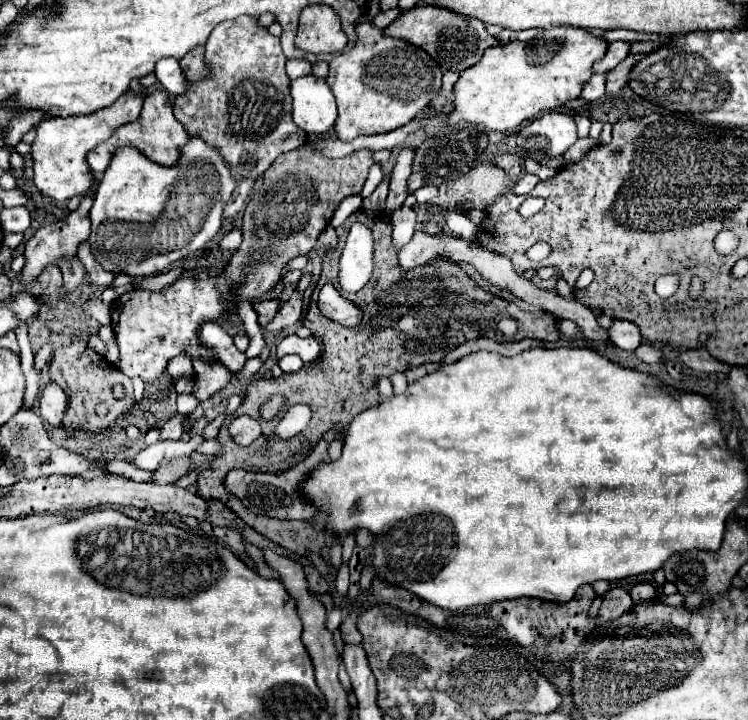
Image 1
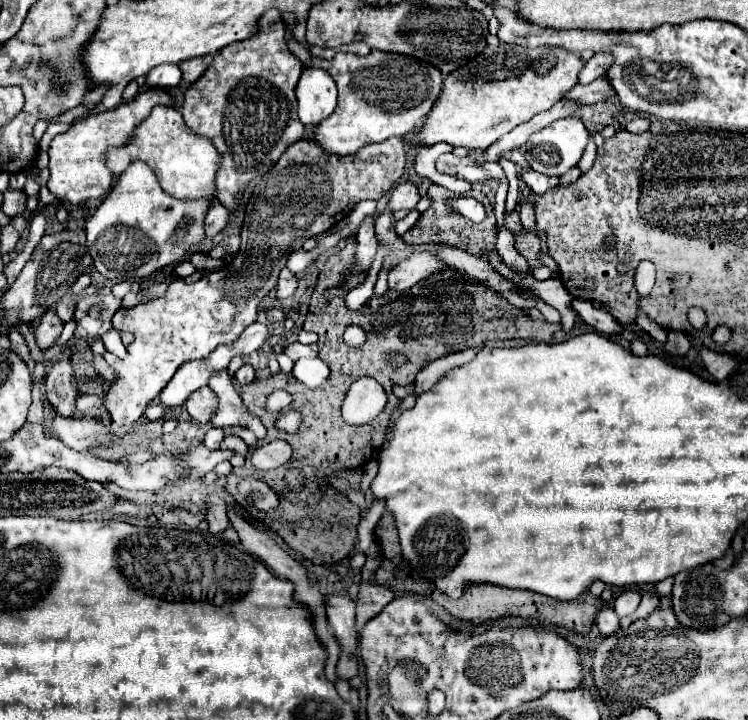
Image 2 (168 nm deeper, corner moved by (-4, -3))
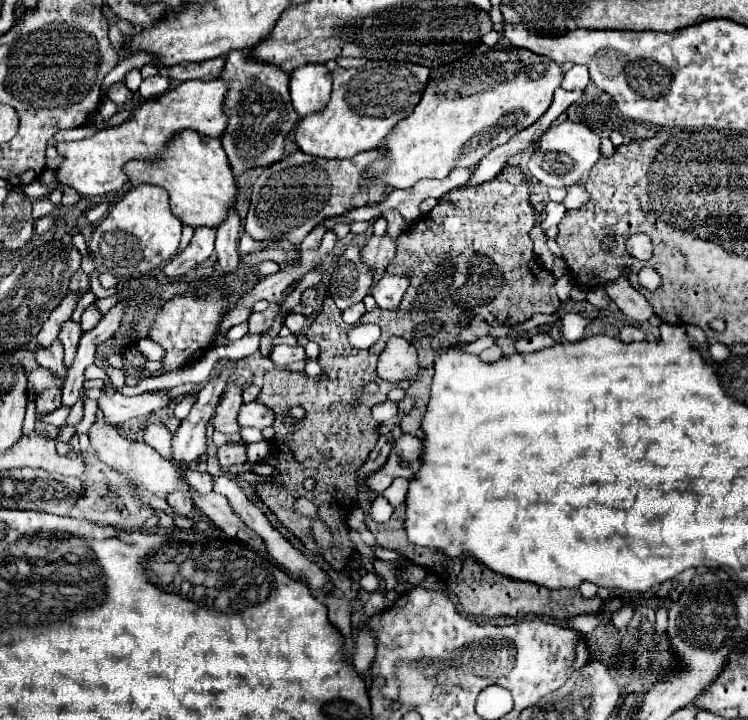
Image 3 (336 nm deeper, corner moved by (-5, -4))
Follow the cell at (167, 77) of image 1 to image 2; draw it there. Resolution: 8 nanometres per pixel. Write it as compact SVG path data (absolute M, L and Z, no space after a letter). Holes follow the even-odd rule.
M155 66L147 74L147 86L153 88L175 88L181 82L181 70L179 66Z

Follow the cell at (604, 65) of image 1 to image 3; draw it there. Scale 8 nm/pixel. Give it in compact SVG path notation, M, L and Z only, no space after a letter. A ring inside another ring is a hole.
M574 65L562 79L562 87L572 91L572 89L586 89L586 85L590 83L590 75L586 71L586 67L582 65Z

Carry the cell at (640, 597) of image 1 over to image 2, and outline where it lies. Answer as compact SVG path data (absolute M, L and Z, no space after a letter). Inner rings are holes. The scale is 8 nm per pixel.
M625 592L623 596L619 596L615 600L615 612L619 616L627 616L627 614L631 614L631 612L637 610L639 600L641 600L641 594L639 592Z

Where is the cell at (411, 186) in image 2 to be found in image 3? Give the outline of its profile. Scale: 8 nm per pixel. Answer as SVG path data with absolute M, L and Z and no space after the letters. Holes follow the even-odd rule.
M386 211L386 213L384 213L384 217L386 217L386 221L388 221L386 235L390 235L392 239L396 239L396 237L404 231L404 227L406 227L404 217L402 217L400 213L396 213L396 211Z

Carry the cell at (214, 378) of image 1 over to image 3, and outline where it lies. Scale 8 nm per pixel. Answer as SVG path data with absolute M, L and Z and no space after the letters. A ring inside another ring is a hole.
M240 385L228 387L224 401L216 407L214 413L214 429L222 433L240 433L240 423L238 423L238 411L242 407L240 401Z

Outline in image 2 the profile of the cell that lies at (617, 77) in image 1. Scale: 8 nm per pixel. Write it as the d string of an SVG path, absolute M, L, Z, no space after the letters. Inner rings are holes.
M601 76L601 78L597 78L591 84L585 84L585 86L577 84L571 90L571 94L565 96L565 100L575 100L575 102L581 102L581 104L595 104L595 102L607 100L611 92L613 92L611 82L605 76Z

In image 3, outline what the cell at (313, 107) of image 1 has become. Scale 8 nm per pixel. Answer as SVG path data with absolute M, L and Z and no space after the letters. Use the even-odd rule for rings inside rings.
M308 63L304 67L296 67L290 73L290 97L292 107L298 115L308 115L320 111L322 105L328 103L332 91L332 77L326 65Z

